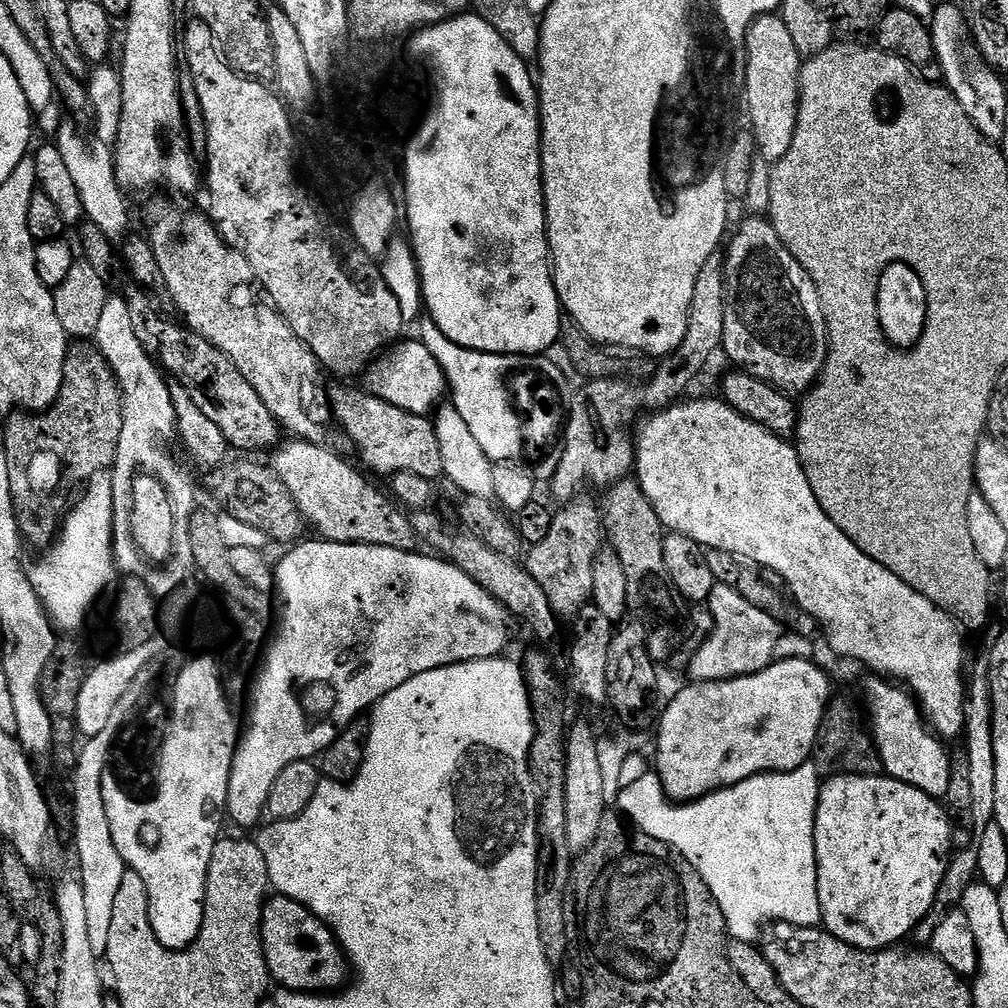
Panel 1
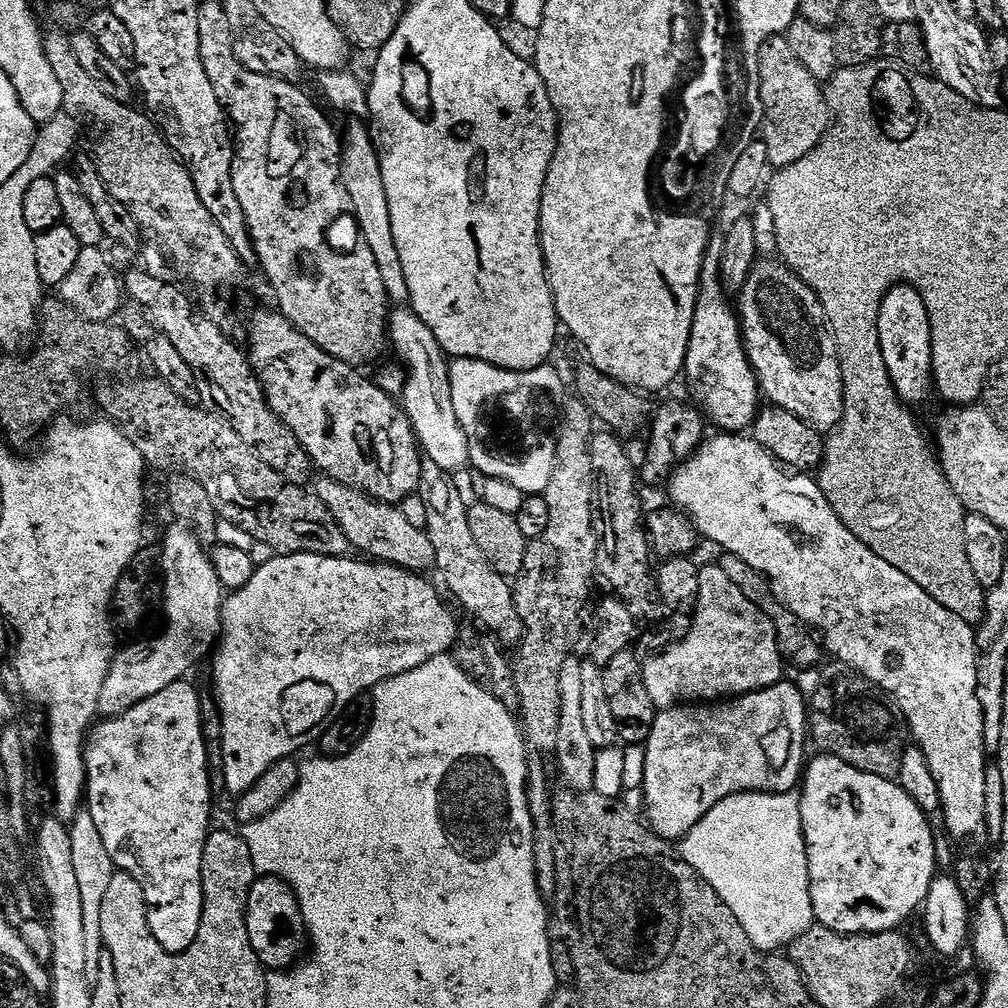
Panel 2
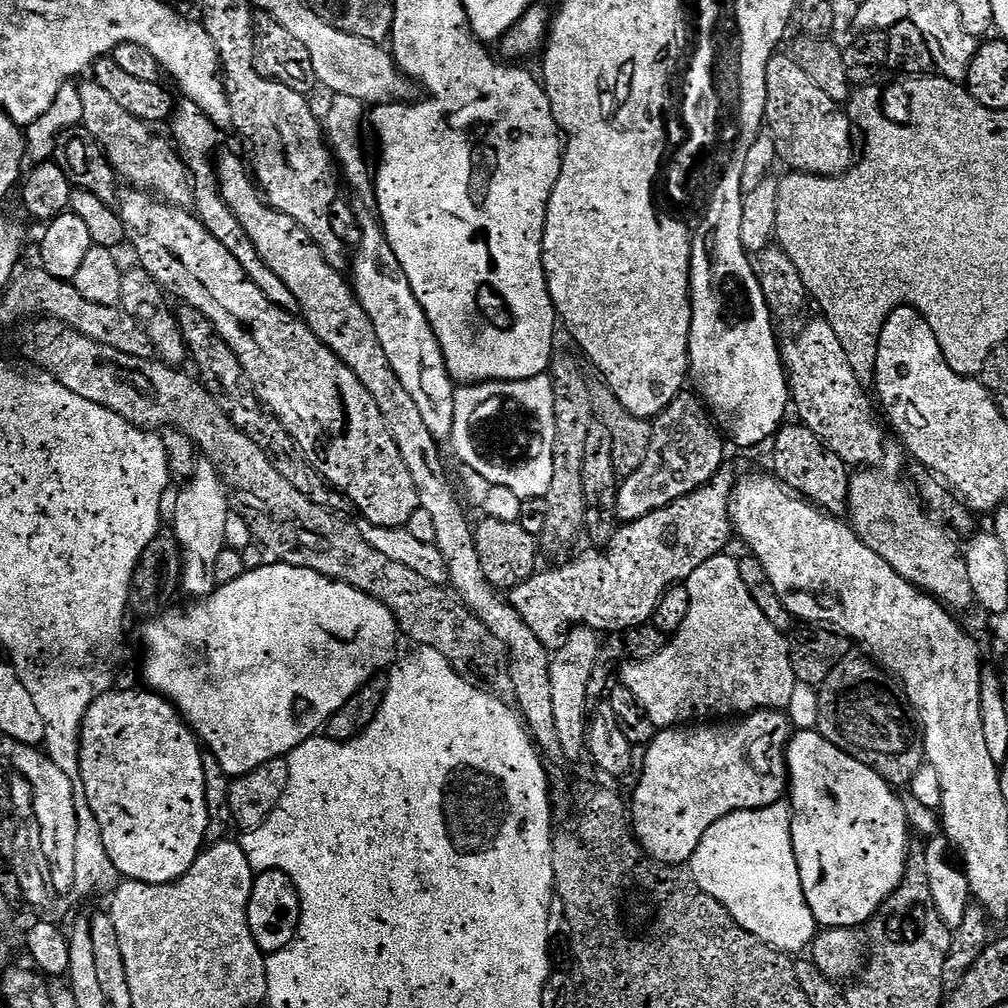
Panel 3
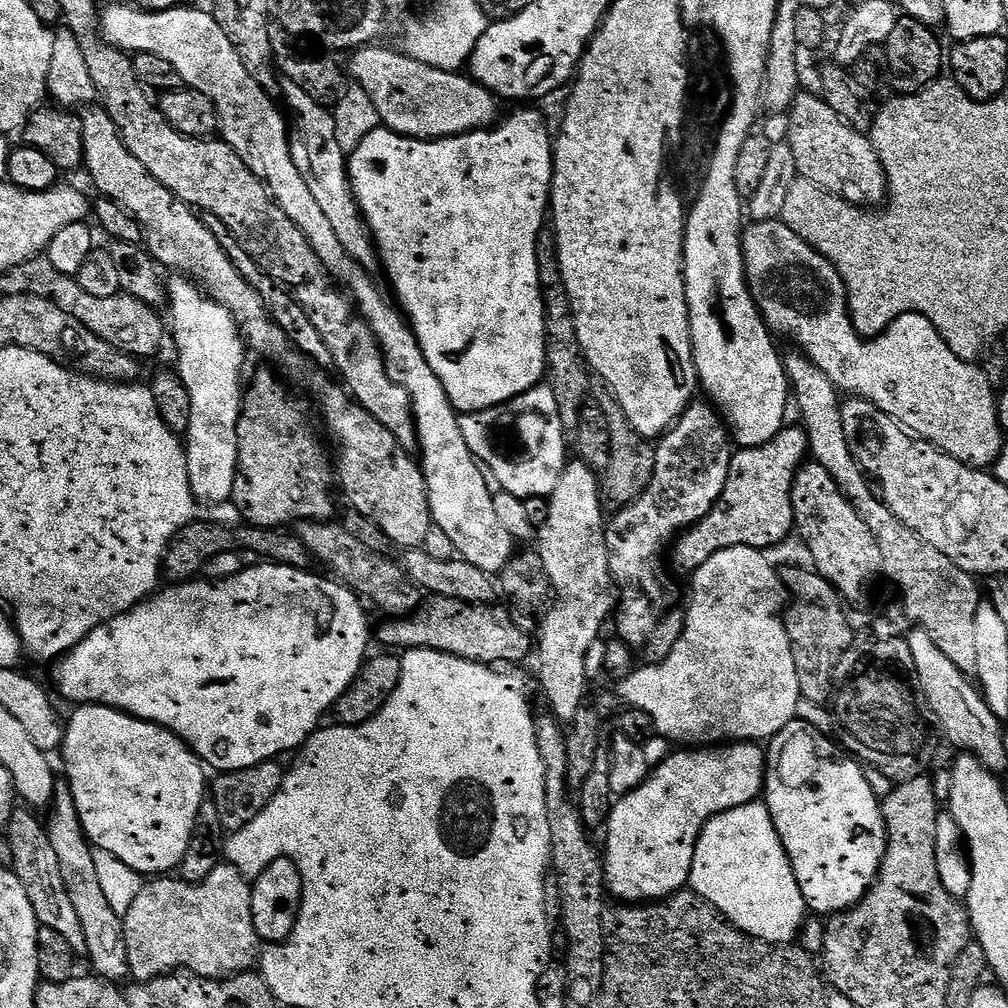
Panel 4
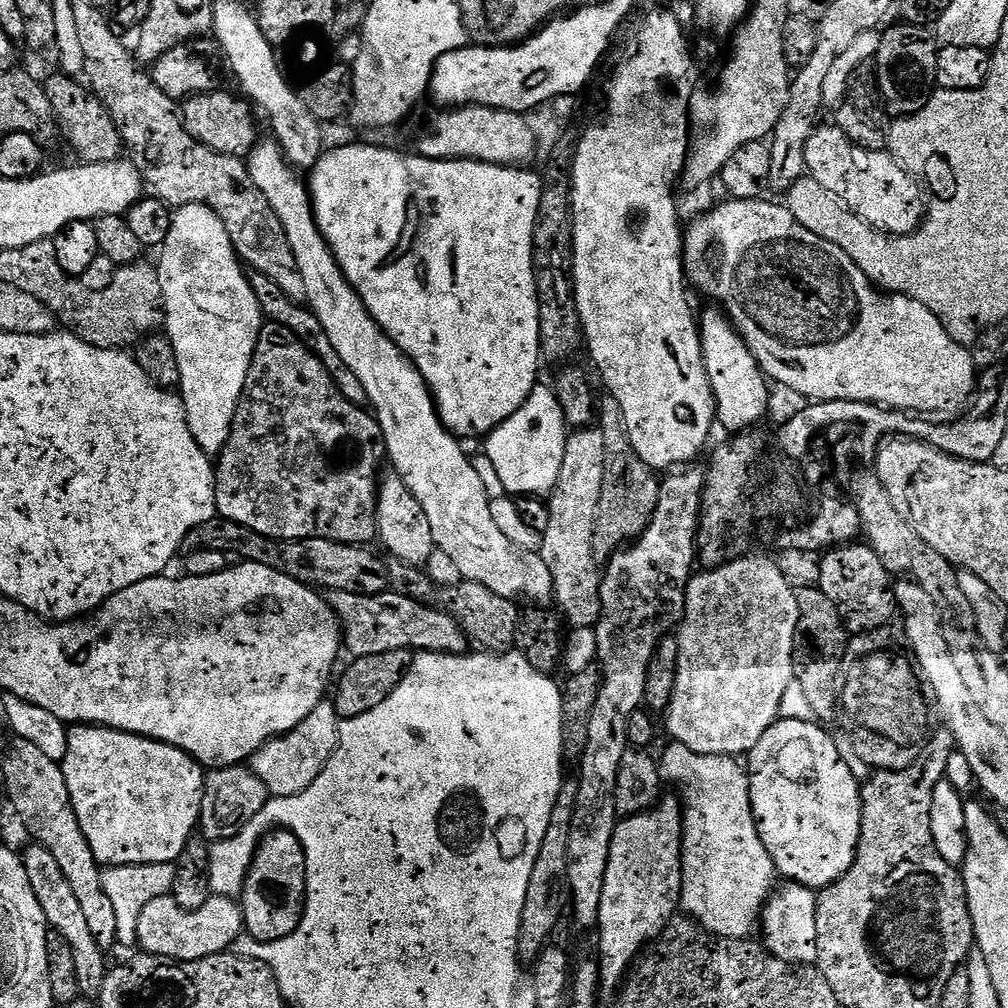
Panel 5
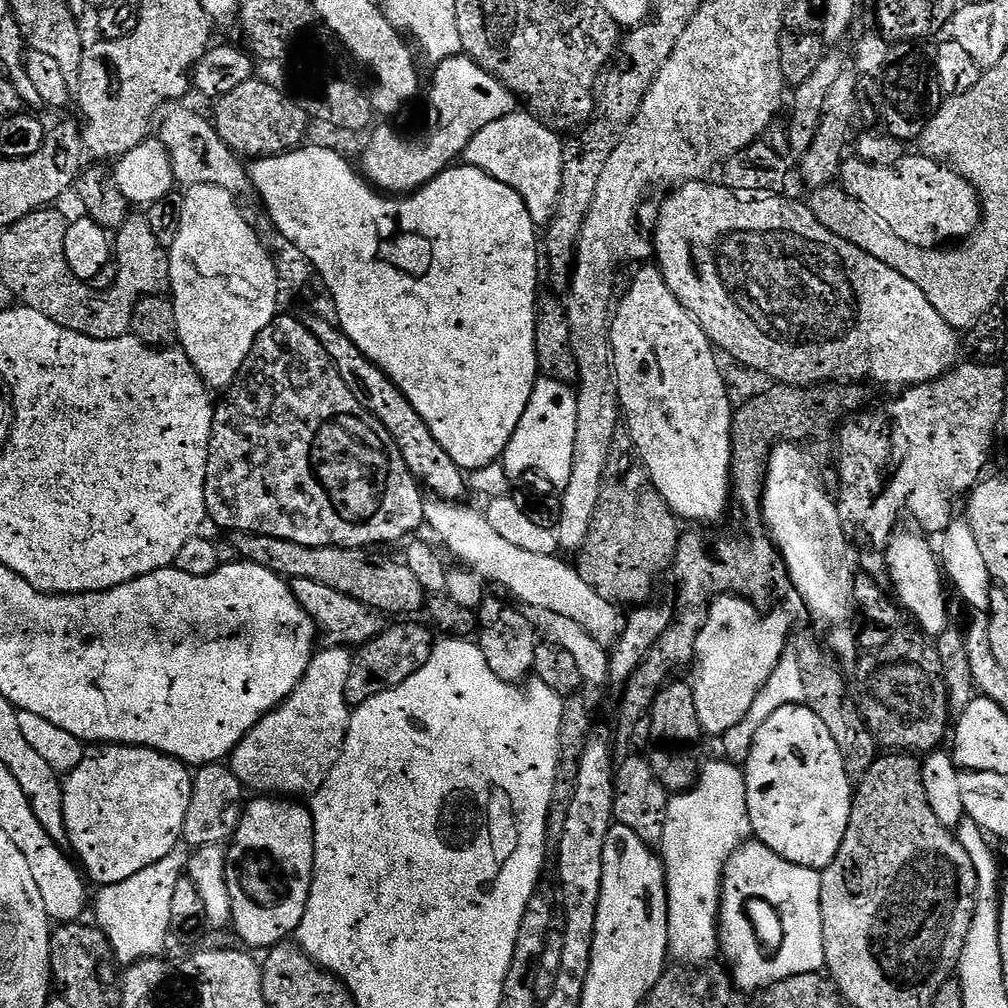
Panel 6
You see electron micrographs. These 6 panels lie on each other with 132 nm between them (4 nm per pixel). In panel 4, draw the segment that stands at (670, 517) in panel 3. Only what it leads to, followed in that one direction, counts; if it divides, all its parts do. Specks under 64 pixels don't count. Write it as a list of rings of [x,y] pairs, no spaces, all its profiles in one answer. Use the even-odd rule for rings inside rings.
[[[797,425],[781,428],[770,442],[764,443],[762,446],[737,449],[732,456],[726,486],[723,487],[718,502],[711,508],[710,514],[673,541],[670,556],[672,552],[672,564],[675,570],[688,576],[701,568],[714,554],[724,549],[732,549],[734,546],[750,546],[752,549],[764,551],[788,538],[795,529],[792,482],[797,470],[808,455],[808,435],[803,427]],[[432,596],[424,604],[424,609],[413,611],[411,614],[399,618],[385,619],[385,624],[378,628],[378,640],[385,644],[388,650],[415,650],[429,648],[435,652],[445,652],[448,656],[457,656],[475,664],[489,666],[508,666],[516,664],[533,655],[534,640],[520,629],[520,624],[504,608],[492,608],[483,604],[467,604],[461,600],[451,600],[445,596]]]

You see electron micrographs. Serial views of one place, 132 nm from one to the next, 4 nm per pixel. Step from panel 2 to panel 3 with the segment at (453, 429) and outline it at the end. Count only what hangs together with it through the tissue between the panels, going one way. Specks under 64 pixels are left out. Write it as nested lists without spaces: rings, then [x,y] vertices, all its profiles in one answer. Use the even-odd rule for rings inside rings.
[[[360,212],[356,216],[356,224],[360,227],[360,245],[350,256],[352,291],[356,293],[356,301],[362,310],[366,310],[374,326],[374,334],[378,334],[378,342],[382,342],[382,350],[386,350],[386,358],[390,358],[394,374],[398,374],[398,382],[402,382],[402,386],[406,386],[406,394],[414,398],[430,434],[444,442],[451,437],[454,426],[454,381],[448,372],[438,338],[418,298],[414,298],[414,290],[410,290],[410,282],[384,237],[379,219],[369,212]]]

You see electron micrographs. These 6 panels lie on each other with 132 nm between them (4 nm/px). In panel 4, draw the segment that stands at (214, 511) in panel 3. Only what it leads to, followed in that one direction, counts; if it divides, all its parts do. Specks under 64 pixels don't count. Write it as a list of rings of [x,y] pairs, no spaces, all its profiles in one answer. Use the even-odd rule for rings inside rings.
[[[187,278],[172,279],[176,280],[169,279],[166,284],[166,308],[172,311],[170,336],[171,339],[172,336],[176,339],[176,352],[180,355],[178,375],[190,394],[190,426],[186,433],[190,486],[197,501],[227,505],[232,499],[232,487],[236,481],[238,466],[238,422],[242,407],[240,371],[244,368],[246,345],[240,334],[240,327],[217,300],[204,295],[203,291]]]

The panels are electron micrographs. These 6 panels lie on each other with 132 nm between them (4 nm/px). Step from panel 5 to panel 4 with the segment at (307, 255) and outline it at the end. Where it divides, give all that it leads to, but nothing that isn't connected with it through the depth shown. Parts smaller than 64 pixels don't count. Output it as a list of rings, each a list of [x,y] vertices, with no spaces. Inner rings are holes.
[[[131,3],[128,4],[112,4],[105,12],[103,9],[98,20],[98,28],[103,39],[114,45],[115,48],[129,54],[149,52],[158,58],[166,58],[166,62],[170,62],[170,66],[174,66],[174,70],[187,87],[194,89],[195,92],[206,94],[206,98],[212,101],[216,108],[219,131],[224,131],[222,133],[224,143],[232,147],[234,154],[238,154],[238,158],[242,158],[242,162],[246,162],[246,166],[250,166],[254,178],[258,178],[264,183],[273,202],[282,210],[282,214],[286,214],[286,218],[290,218],[290,222],[294,222],[294,226],[298,226],[298,230],[302,230],[302,234],[306,234],[306,242],[310,242],[314,254],[320,259],[321,266],[327,270],[328,275],[337,285],[346,289],[353,305],[358,309],[358,315],[371,330],[376,347],[383,359],[386,374],[395,384],[402,386],[402,390],[406,390],[406,394],[410,394],[412,417],[416,420],[416,443],[418,453],[420,452],[418,464],[422,469],[428,491],[433,525],[441,528],[446,534],[446,538],[450,538],[459,559],[470,562],[470,566],[478,566],[478,570],[482,570],[486,574],[500,573],[514,555],[514,541],[510,534],[506,534],[502,522],[498,522],[498,514],[494,511],[494,492],[493,489],[488,489],[489,477],[476,457],[472,455],[470,446],[466,446],[466,438],[462,438],[462,430],[460,429],[460,416],[453,408],[446,390],[442,390],[442,382],[438,382],[434,370],[430,370],[430,366],[420,349],[420,343],[417,342],[405,317],[391,303],[388,305],[384,301],[383,294],[376,289],[375,282],[368,277],[369,269],[365,265],[359,264],[354,258],[350,258],[350,254],[346,254],[342,242],[338,242],[338,234],[334,234],[334,226],[330,226],[329,220],[326,219],[326,213],[318,207],[318,201],[310,195],[310,190],[306,187],[302,174],[298,174],[298,166],[294,166],[294,158],[292,157],[290,124],[285,113],[283,116],[276,109],[275,102],[268,97],[271,95],[246,70],[240,57],[240,51],[236,49],[234,42],[230,42],[230,38],[226,38],[226,30],[222,30],[222,26],[218,26],[211,11],[204,9],[203,12],[200,8],[181,6],[165,12],[144,12],[141,8],[137,8]]]

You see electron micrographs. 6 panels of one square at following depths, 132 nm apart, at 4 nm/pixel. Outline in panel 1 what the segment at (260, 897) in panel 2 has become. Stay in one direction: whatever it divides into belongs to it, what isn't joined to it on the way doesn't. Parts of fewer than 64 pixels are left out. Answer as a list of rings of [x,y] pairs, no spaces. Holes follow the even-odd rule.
[[[273,895],[264,905],[260,937],[269,977],[275,983],[277,980],[281,989],[332,994],[345,987],[350,976],[346,953],[337,942],[335,934],[306,906],[294,902],[289,896]]]

